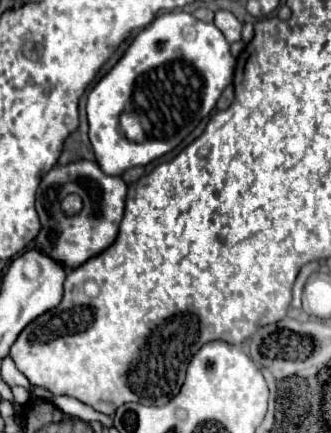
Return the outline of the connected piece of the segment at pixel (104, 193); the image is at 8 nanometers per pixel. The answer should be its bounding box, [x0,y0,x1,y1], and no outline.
[37,161,127,269]

